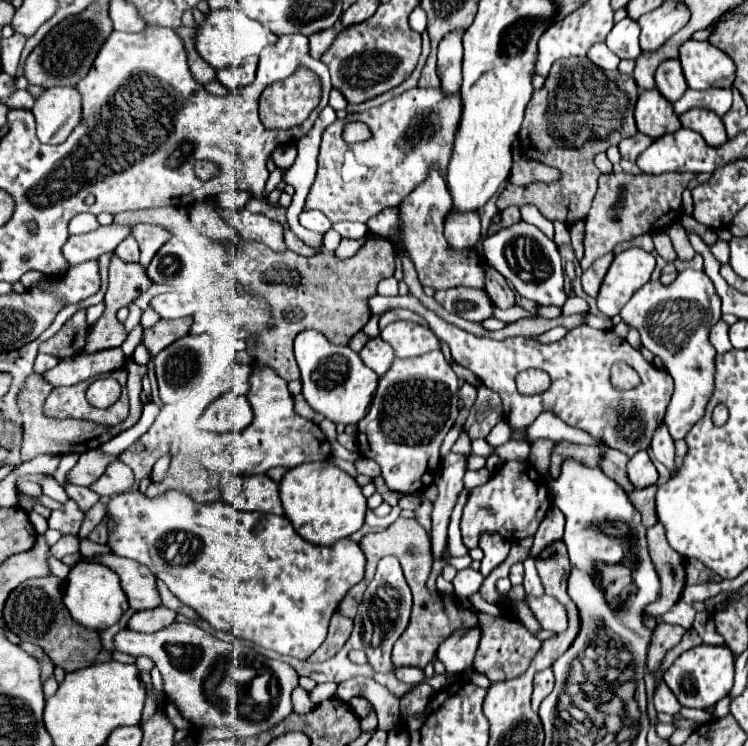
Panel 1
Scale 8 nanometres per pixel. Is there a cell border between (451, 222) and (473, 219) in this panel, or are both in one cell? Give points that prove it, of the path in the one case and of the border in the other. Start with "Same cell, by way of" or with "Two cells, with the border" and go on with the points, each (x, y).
Same cell, by way of (467, 228)

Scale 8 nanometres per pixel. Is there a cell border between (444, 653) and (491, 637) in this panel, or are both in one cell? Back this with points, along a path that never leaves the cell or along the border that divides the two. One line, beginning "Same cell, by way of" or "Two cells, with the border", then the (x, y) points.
Two cells, with the border (473, 668), (473, 662), (478, 647), (480, 646), (480, 641), (482, 640), (482, 626), (479, 624)

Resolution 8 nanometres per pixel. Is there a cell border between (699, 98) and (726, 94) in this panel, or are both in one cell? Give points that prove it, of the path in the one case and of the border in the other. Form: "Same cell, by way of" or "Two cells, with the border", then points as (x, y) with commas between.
Same cell, by way of (712, 93)

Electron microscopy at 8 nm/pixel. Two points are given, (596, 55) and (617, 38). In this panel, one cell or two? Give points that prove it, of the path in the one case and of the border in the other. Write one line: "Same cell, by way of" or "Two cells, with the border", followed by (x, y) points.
Two cells, with the border (605, 42), (606, 45), (621, 60)

